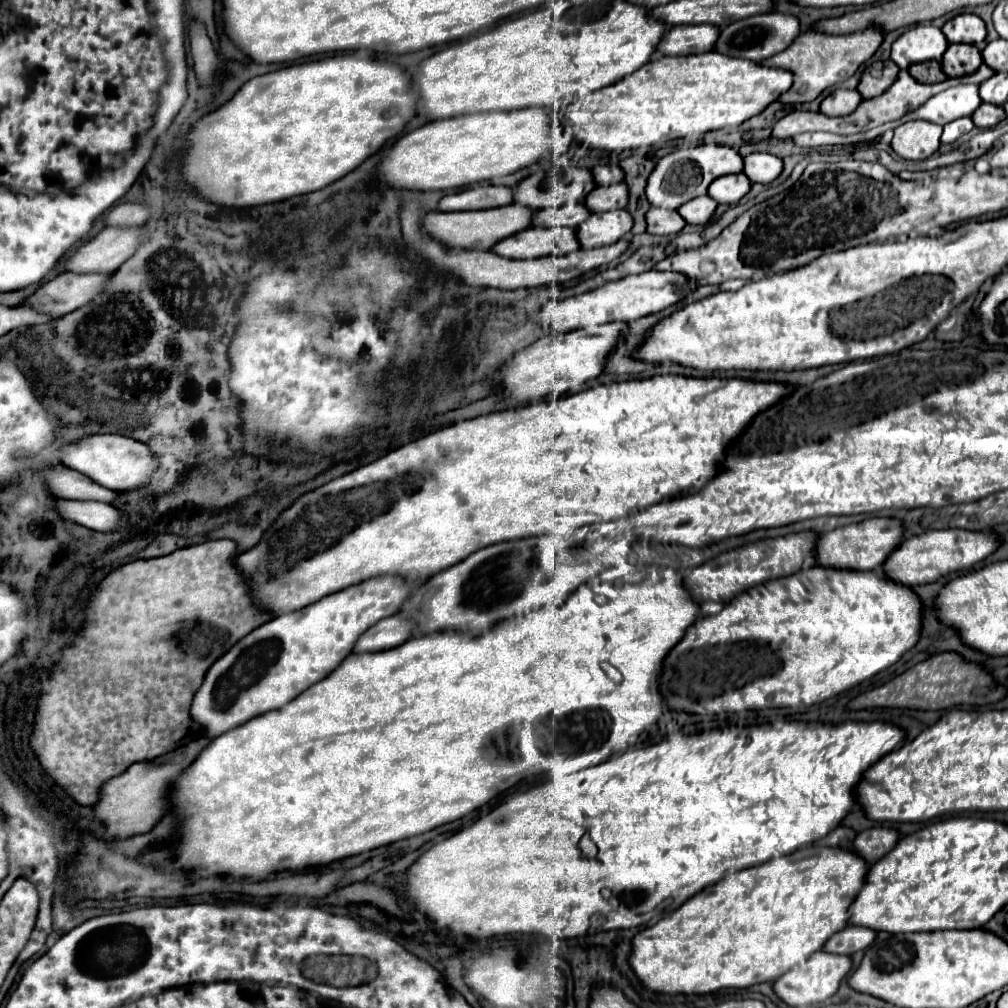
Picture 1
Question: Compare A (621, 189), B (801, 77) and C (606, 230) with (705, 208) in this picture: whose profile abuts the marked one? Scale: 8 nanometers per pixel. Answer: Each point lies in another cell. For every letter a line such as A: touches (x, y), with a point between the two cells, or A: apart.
A: apart
B: apart
C: apart

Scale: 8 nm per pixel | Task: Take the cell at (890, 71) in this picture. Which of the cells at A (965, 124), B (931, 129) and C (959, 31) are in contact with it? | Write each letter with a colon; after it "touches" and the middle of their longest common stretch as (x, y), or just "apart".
A: apart
B: apart
C: apart

